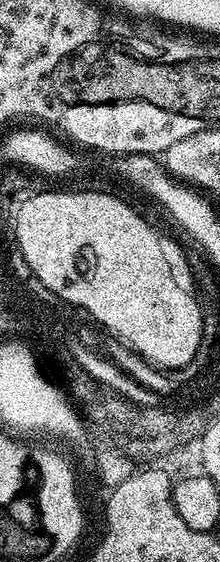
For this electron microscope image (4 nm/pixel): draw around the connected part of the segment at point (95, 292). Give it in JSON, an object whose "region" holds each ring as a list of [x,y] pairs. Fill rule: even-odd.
{"region":[[[36,191],[24,202],[19,202],[18,208],[18,243],[24,248],[26,254],[26,263],[34,267],[35,274],[39,274],[45,287],[54,291],[54,295],[61,297],[77,308],[84,310],[89,318],[97,326],[103,327],[107,332],[115,334],[120,340],[130,348],[135,349],[145,358],[157,367],[163,367],[168,371],[180,371],[188,367],[195,359],[195,353],[198,351],[200,336],[203,335],[203,315],[196,317],[196,309],[199,305],[192,305],[188,301],[188,295],[182,291],[179,276],[174,272],[173,262],[166,252],[165,242],[160,242],[160,237],[143,221],[141,214],[125,198],[116,197],[110,193],[97,193],[89,191],[60,191],[64,193],[54,193],[58,191]]]}

